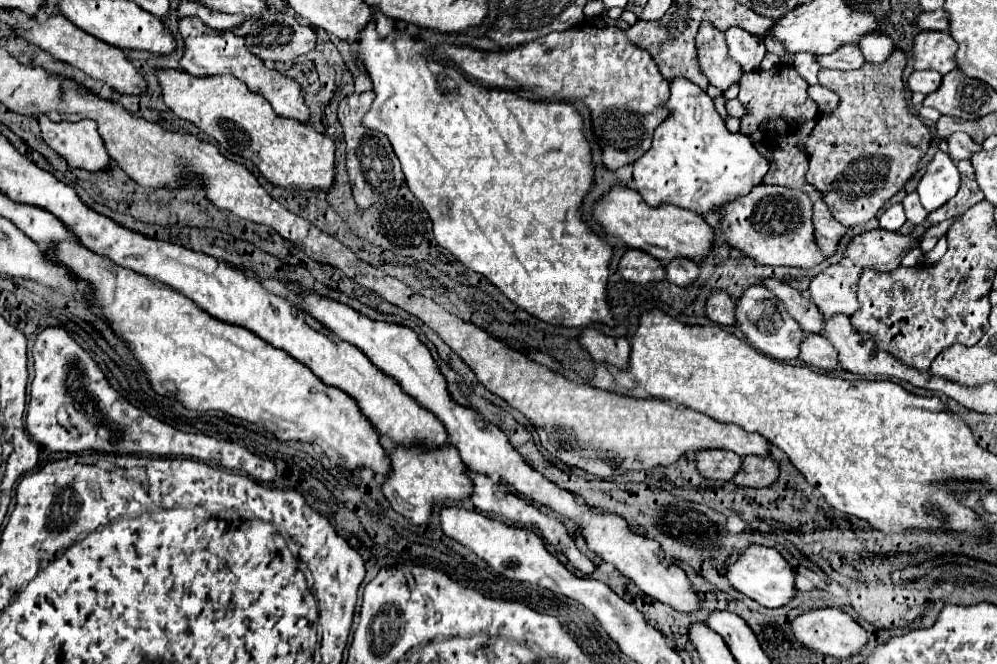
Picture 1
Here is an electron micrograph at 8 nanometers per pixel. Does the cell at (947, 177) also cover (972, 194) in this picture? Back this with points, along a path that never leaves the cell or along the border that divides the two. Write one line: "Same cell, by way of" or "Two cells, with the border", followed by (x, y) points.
Two cells, with the border (928, 212), (935, 211), (938, 207), (941, 207), (958, 192), (961, 179), (956, 162)

